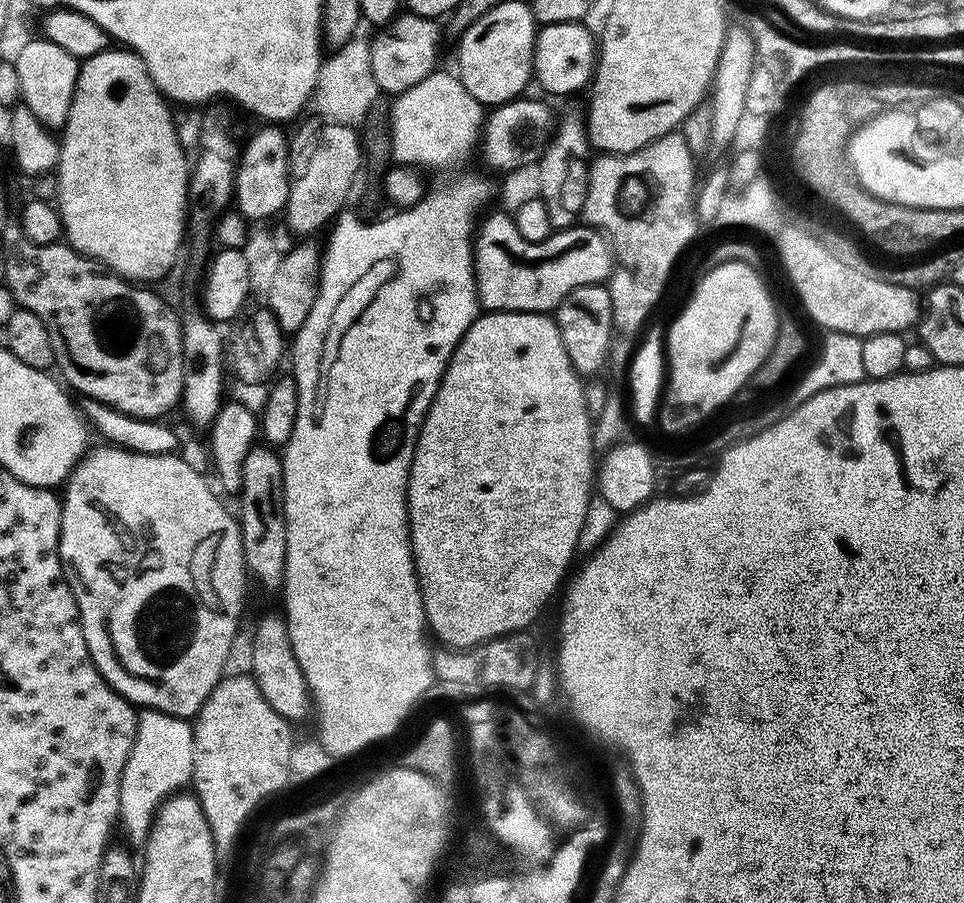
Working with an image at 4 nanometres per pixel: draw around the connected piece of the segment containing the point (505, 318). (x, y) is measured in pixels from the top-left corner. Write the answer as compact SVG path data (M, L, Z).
M489 312L481 315L462 338L446 370L442 386L430 406L428 417L420 427L408 483L408 524L412 528L412 556L416 559L424 614L428 617L431 635L435 639L437 636L443 647L467 650L489 644L491 640L523 633L555 598L560 583L562 588L569 579L573 571L572 559L576 556L576 547L579 546L580 539L584 536L584 527L588 524L588 507L592 504L592 494L594 498L594 477L598 472L598 456L596 458L592 453L594 418L586 406L585 387L585 381L570 362L570 354L566 354L566 342L562 342L560 327L551 315Z

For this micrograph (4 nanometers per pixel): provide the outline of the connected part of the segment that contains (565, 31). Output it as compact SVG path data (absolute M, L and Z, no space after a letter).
M587 23L545 24L536 33L536 49L532 51L535 83L552 96L572 96L591 85L598 63L598 40Z

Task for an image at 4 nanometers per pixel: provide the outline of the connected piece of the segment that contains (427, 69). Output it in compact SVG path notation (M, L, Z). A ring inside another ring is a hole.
M409 12L401 13L387 30L371 41L372 70L381 93L397 96L409 92L437 71L442 36L439 23Z

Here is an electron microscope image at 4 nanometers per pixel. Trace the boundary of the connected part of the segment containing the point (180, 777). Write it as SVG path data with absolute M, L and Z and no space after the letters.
M144 710L139 717L134 750L120 783L120 820L129 838L144 846L160 807L193 783L196 729L189 721L162 712Z

